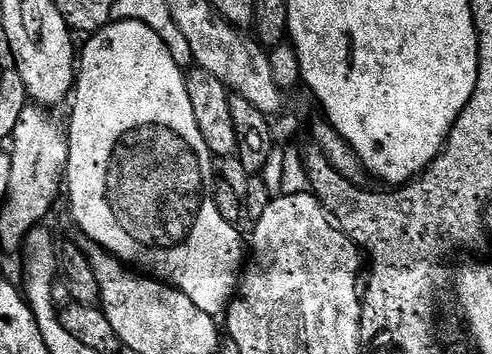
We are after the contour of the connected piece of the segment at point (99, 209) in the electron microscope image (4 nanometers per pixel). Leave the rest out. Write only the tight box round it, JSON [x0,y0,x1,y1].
[63,20,243,318]

